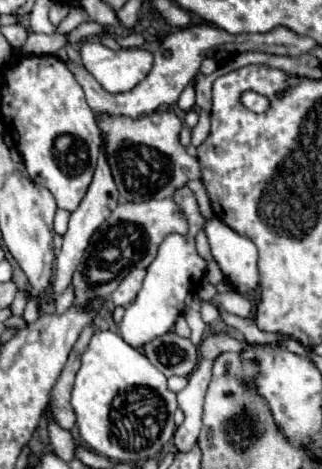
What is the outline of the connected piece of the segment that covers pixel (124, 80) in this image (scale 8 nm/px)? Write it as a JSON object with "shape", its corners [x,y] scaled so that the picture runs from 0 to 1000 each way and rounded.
{"shape":[[[307,83],[264,87],[245,113],[264,147],[339,198],[407,194],[463,160],[475,143],[475,117],[457,104],[351,109],[326,100]]]}

